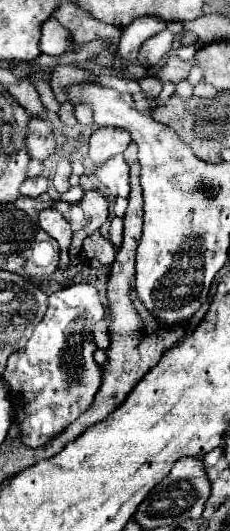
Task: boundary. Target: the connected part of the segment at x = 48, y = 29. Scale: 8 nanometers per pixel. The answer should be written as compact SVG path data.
M54 17L46 19L42 25L42 37L40 37L40 51L46 55L62 55L72 45L70 31L66 31Z

